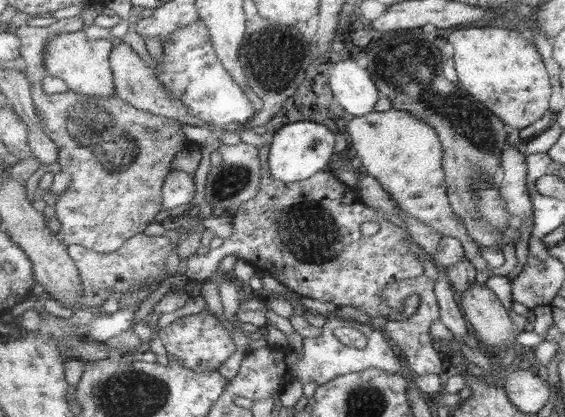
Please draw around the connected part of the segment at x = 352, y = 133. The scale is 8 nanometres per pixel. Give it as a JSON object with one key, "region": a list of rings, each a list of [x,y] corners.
{"region":[[[393,108],[386,112],[373,111],[366,116],[355,117],[355,120],[349,121],[346,131],[351,138],[353,153],[363,164],[364,174],[377,178],[409,216],[419,218],[420,222],[443,237],[457,238],[477,270],[490,272],[492,267],[485,262],[481,246],[468,234],[464,220],[457,220],[458,214],[449,201],[444,170],[446,153],[435,128],[411,116],[409,112]]]}

